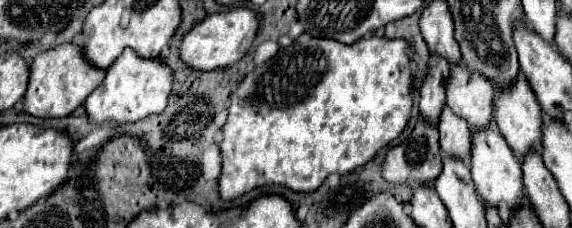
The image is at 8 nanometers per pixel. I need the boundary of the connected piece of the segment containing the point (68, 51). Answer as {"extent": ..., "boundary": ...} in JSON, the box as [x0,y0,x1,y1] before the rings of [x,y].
{"extent":[25,44,105,118],"boundary":[[[61,44],[51,50],[41,52],[35,56],[31,64],[31,76],[29,76],[29,88],[25,92],[25,112],[33,116],[43,116],[43,118],[61,118],[71,114],[79,104],[85,102],[85,98],[103,82],[105,70],[99,70],[93,66],[85,54],[83,46],[79,44]]]}

